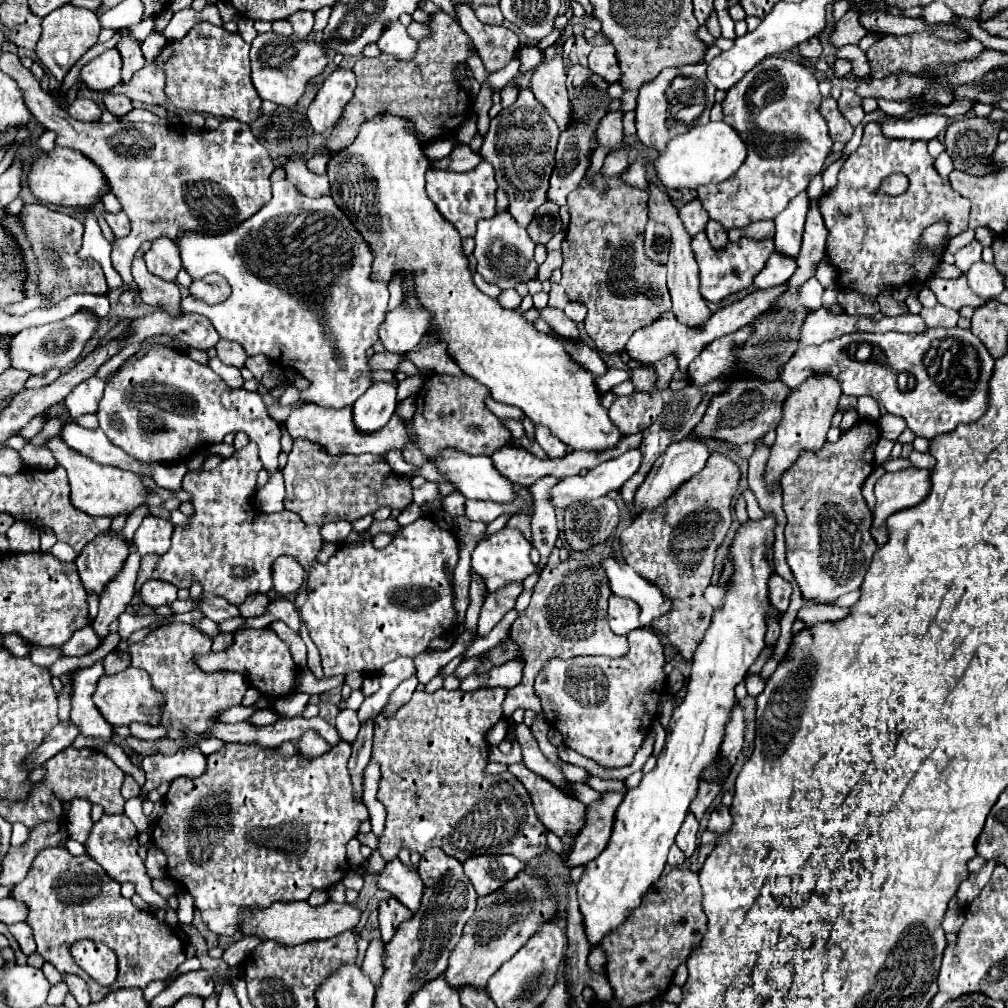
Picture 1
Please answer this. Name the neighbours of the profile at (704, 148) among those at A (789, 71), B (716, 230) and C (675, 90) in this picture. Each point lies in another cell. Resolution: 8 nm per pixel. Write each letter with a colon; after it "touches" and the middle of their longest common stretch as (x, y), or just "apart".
A: touches (739, 166)
B: apart
C: touches (682, 133)

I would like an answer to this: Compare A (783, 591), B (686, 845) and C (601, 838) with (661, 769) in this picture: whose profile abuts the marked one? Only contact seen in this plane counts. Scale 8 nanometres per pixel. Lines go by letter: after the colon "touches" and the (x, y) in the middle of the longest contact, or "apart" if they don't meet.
A: touches (766, 590)
B: touches (680, 827)
C: touches (610, 833)

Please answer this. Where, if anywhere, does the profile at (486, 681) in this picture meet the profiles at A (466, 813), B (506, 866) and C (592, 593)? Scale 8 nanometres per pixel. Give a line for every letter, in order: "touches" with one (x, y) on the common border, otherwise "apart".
A: touches (483, 687)
B: apart
C: touches (521, 676)

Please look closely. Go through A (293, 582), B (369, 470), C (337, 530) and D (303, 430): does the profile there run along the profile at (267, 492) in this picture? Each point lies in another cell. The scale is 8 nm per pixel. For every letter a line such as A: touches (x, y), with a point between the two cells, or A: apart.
A: apart
B: touches (285, 489)
C: apart
D: apart

